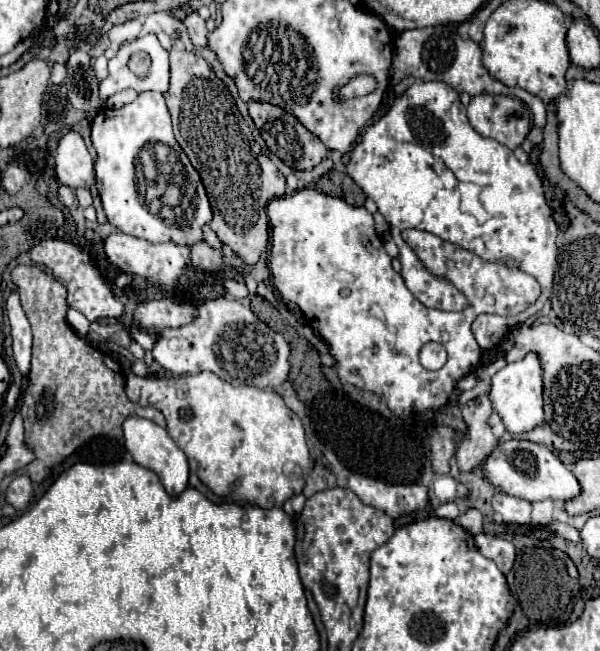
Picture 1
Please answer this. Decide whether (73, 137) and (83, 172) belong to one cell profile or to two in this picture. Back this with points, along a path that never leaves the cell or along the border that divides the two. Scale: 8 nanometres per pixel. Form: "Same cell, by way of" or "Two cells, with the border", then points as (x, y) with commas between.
Same cell, by way of (69, 159)

